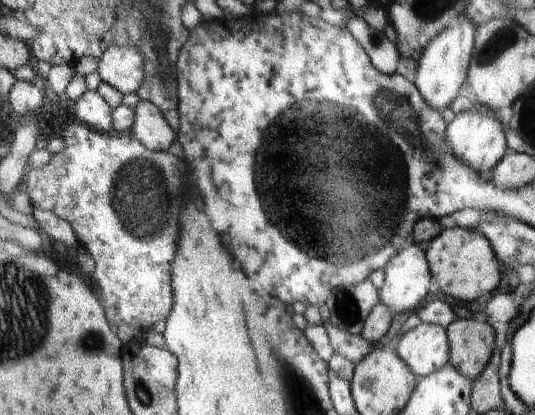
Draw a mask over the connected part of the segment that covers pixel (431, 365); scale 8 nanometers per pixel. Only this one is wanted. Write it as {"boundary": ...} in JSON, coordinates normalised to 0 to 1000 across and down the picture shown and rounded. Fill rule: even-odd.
{"boundary":[[[796,776],[750,807],[738,839],[781,918],[824,892],[839,872],[836,798]]]}

